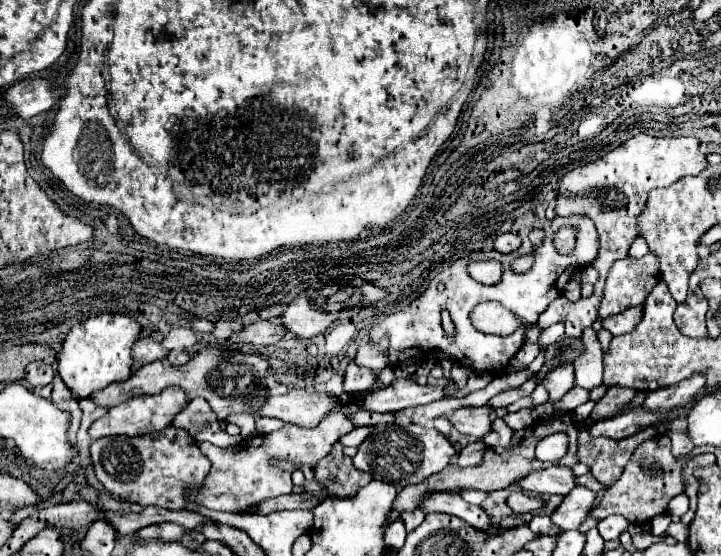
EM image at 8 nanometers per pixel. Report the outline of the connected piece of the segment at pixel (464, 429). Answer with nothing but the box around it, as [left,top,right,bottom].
[447,407,491,439]

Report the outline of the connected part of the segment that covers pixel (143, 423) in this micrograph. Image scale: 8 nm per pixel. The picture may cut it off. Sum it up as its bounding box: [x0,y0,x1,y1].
[89,387,189,439]

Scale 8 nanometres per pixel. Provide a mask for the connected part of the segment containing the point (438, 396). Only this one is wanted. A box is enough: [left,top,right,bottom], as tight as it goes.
[357,375,447,413]

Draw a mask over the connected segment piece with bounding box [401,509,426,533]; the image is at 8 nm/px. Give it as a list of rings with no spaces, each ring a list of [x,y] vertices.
[[[416,509],[413,512],[403,513],[401,518],[403,519],[406,530],[409,533],[424,521],[425,516],[425,513],[421,509]]]

